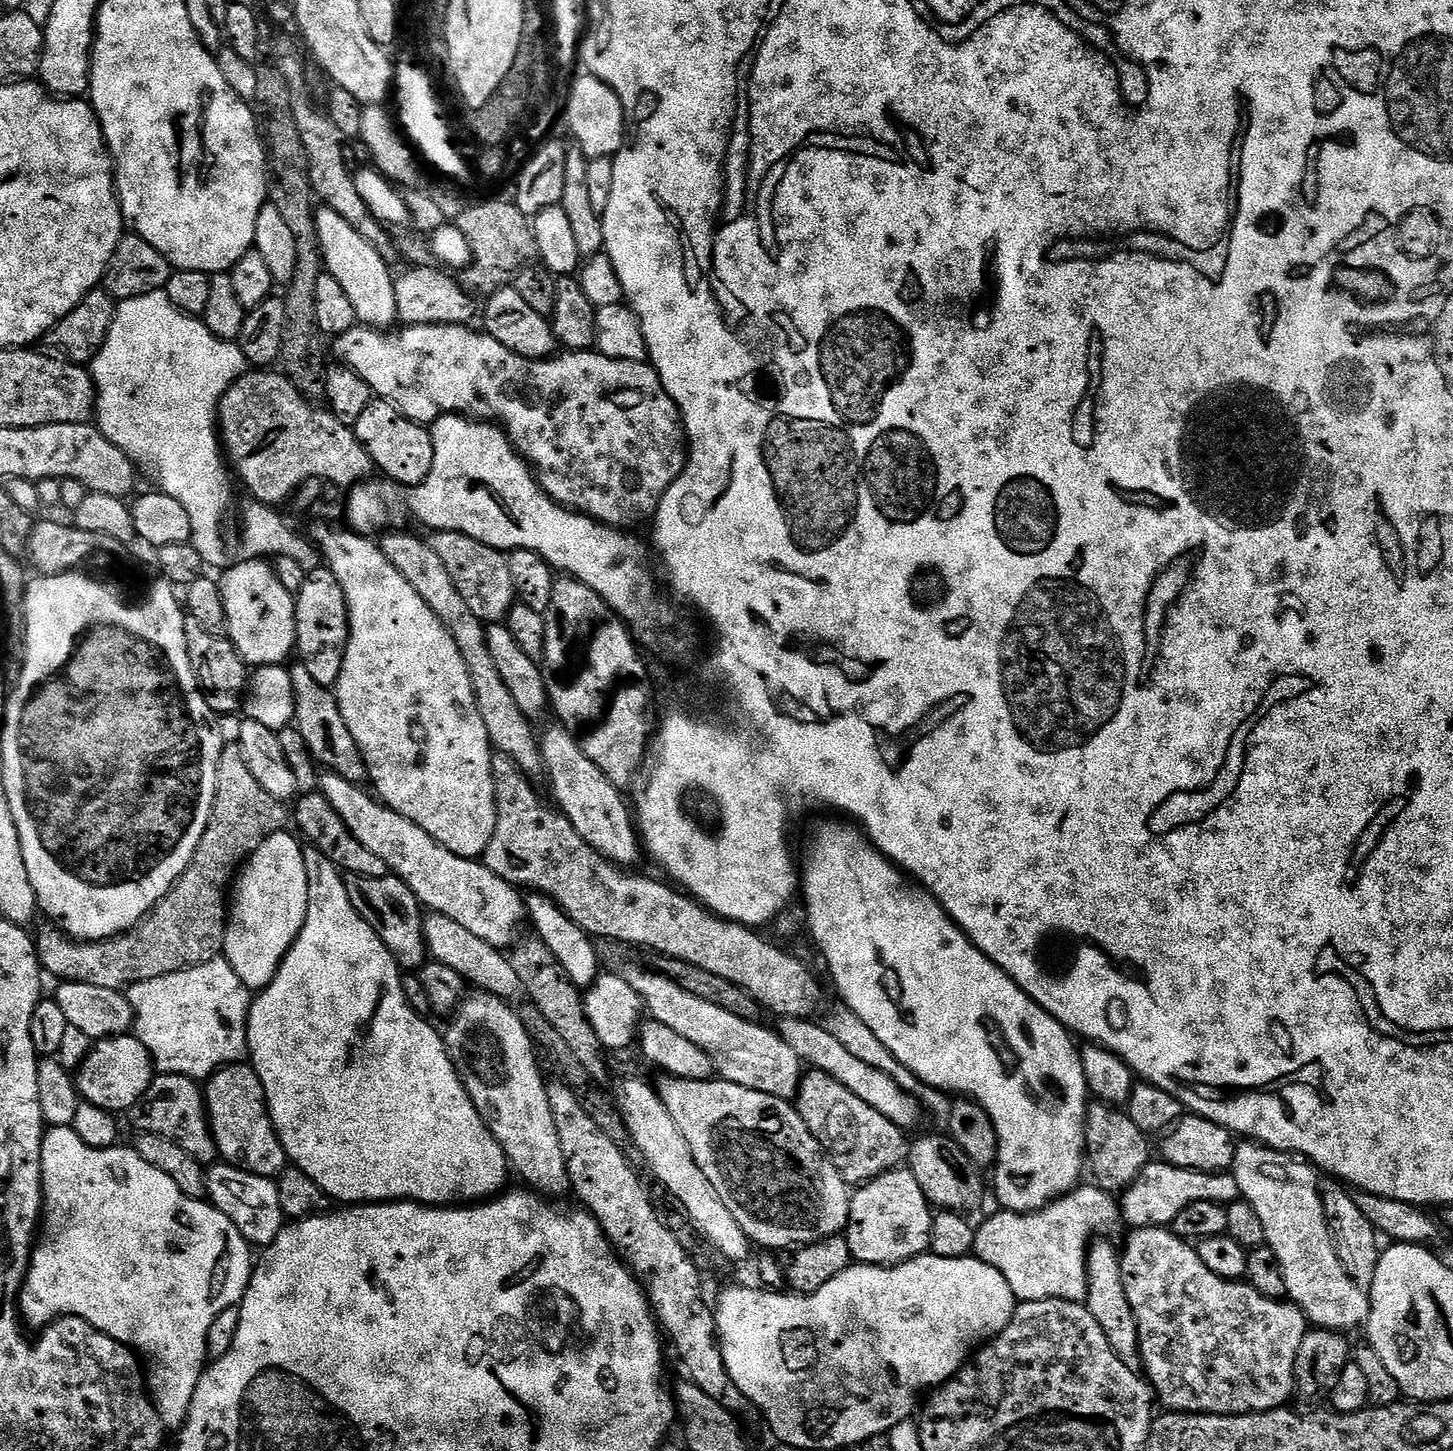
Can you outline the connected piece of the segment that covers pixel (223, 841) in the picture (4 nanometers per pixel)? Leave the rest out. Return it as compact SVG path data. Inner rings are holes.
M239 743L227 745L220 759L218 770L218 786L212 817L208 823L206 834L202 834L202 842L198 842L198 850L190 862L190 866L180 875L180 881L161 898L160 903L127 934L112 936L109 940L93 940L81 942L59 927L51 926L41 936L35 937L36 952L40 956L40 967L49 977L57 976L57 981L90 986L106 986L107 988L127 989L137 980L162 978L166 974L181 972L199 964L217 959L224 951L224 936L228 933L230 919L230 889L237 879L238 873L248 863L248 859L274 834L285 831L290 824L290 808L287 803L274 794L270 794L254 778L250 766Z

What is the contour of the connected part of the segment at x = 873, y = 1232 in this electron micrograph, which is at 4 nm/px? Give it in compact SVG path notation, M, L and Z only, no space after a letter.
M904 1166L861 1183L853 1193L848 1221L846 1235L852 1259L862 1264L905 1264L932 1247L933 1205L912 1171Z

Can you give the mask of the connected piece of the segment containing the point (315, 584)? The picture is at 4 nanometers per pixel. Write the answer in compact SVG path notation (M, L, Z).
M327 566L307 573L302 582L302 590L296 598L296 646L299 659L314 674L323 688L339 685L340 674L344 671L344 655L348 649L350 625L348 623L348 603L346 594L338 578Z

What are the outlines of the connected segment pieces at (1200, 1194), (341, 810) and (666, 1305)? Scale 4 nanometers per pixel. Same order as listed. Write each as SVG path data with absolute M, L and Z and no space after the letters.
M1167 1162L1149 1163L1145 1168L1143 1176L1136 1181L1130 1188L1124 1189L1122 1193L1122 1212L1132 1223L1133 1229L1137 1228L1162 1228L1175 1225L1178 1214L1186 1210L1194 1202L1206 1202L1207 1200L1219 1200L1225 1206L1231 1206L1241 1199L1240 1187L1236 1181L1235 1175L1231 1171L1227 1172L1195 1172L1189 1168L1179 1168Z
M325 771L319 777L318 788L324 793L330 804L338 810L338 814L346 822L346 826L352 831L360 845L366 850L378 854L378 858L382 858L386 862L389 873L403 879L425 909L440 912L446 918L454 918L454 922L458 922L458 926L466 926L466 930L470 930L470 934L478 934L478 938L490 942L498 949L508 950L517 943L516 931L519 930L520 923L526 920L525 897L517 885L494 874L479 859L459 856L446 850L446 846L442 846L430 834L426 834L426 830L422 830L422 826L410 822L410 818L398 814L394 809L377 799L375 795L367 796L361 785L351 784L336 772Z
M553 1079L548 1084L548 1097L550 1098L550 1110L554 1114L554 1124L558 1126L558 1138L562 1142L562 1150L568 1163L571 1191L573 1193L576 1191L580 1195L587 1211L591 1212L592 1216L599 1221L600 1228L623 1254L635 1275L644 1285L654 1314L663 1329L665 1326L676 1342L676 1348L680 1351L681 1358L684 1359L684 1366L692 1375L689 1377L707 1396L713 1396L729 1412L741 1414L740 1412L746 1411L747 1408L750 1408L748 1393L741 1385L740 1388L736 1385L737 1377L729 1371L727 1362L724 1360L724 1352L720 1348L720 1338L716 1327L718 1312L713 1305L712 1308L708 1305L708 1296L704 1293L706 1276L698 1270L697 1266L694 1266L690 1253L682 1248L681 1243L668 1229L665 1217L656 1209L656 1204L652 1201L647 1186L644 1185L645 1177L632 1168L622 1150L618 1150L614 1146L613 1139L582 1108L581 1097L562 1079Z

